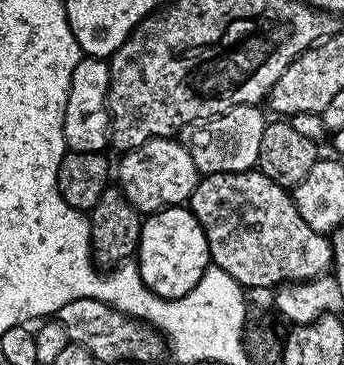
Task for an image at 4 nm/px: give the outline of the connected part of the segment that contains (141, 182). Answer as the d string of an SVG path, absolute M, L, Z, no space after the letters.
M174 137L150 138L135 150L128 150L117 162L117 186L123 197L140 215L153 214L167 206L182 206L188 201L193 188L201 177L199 169L193 164L186 145Z

